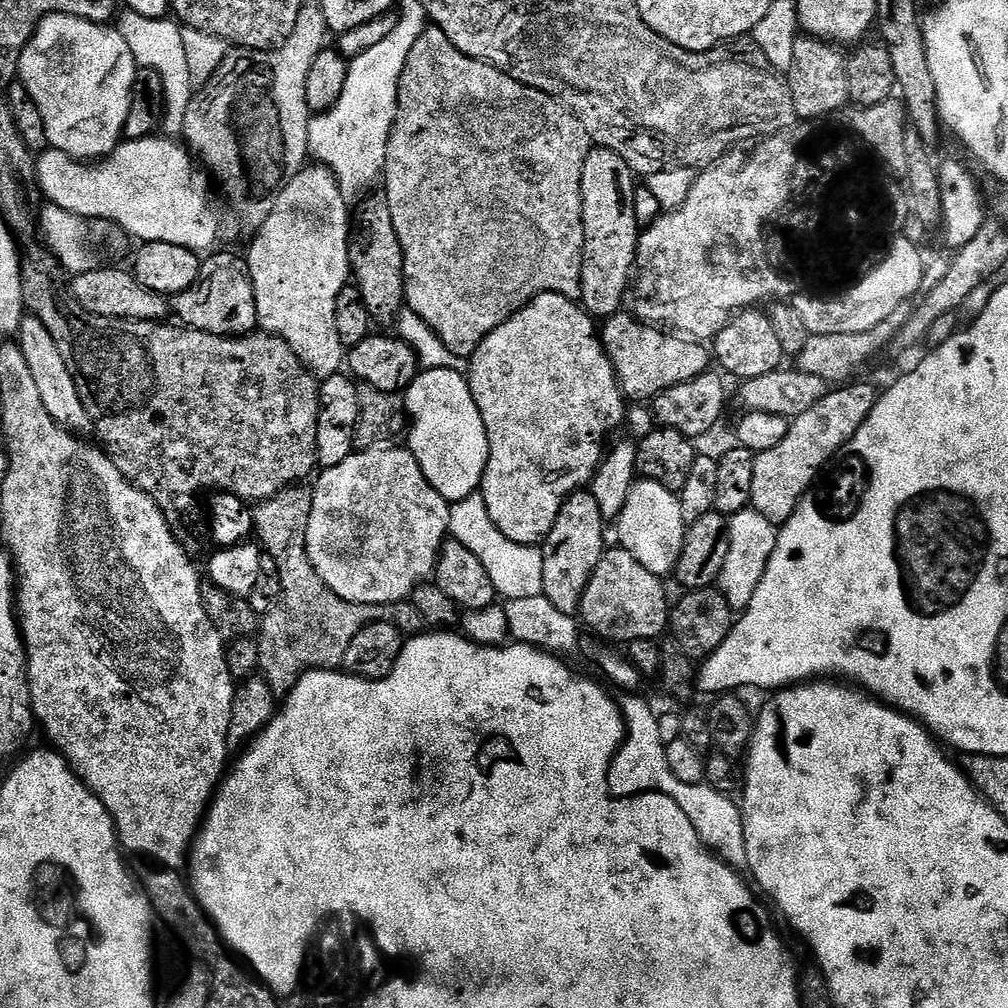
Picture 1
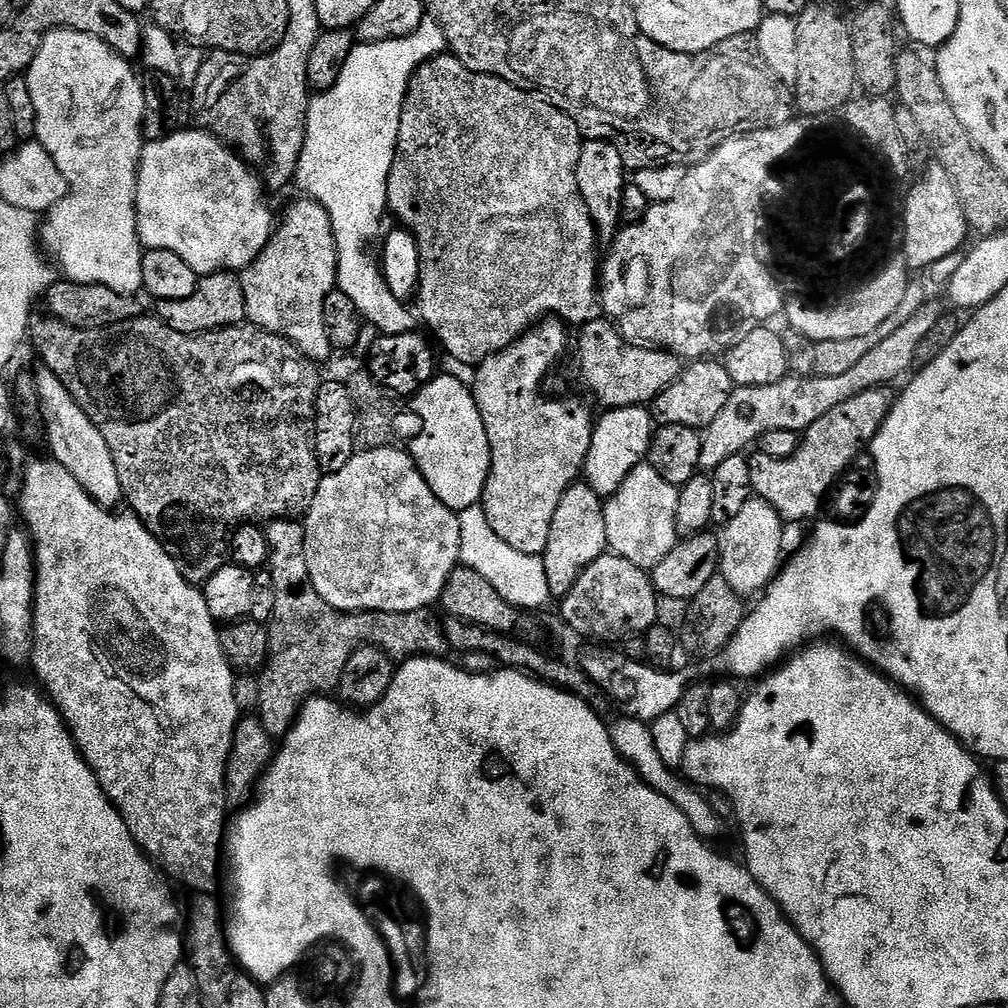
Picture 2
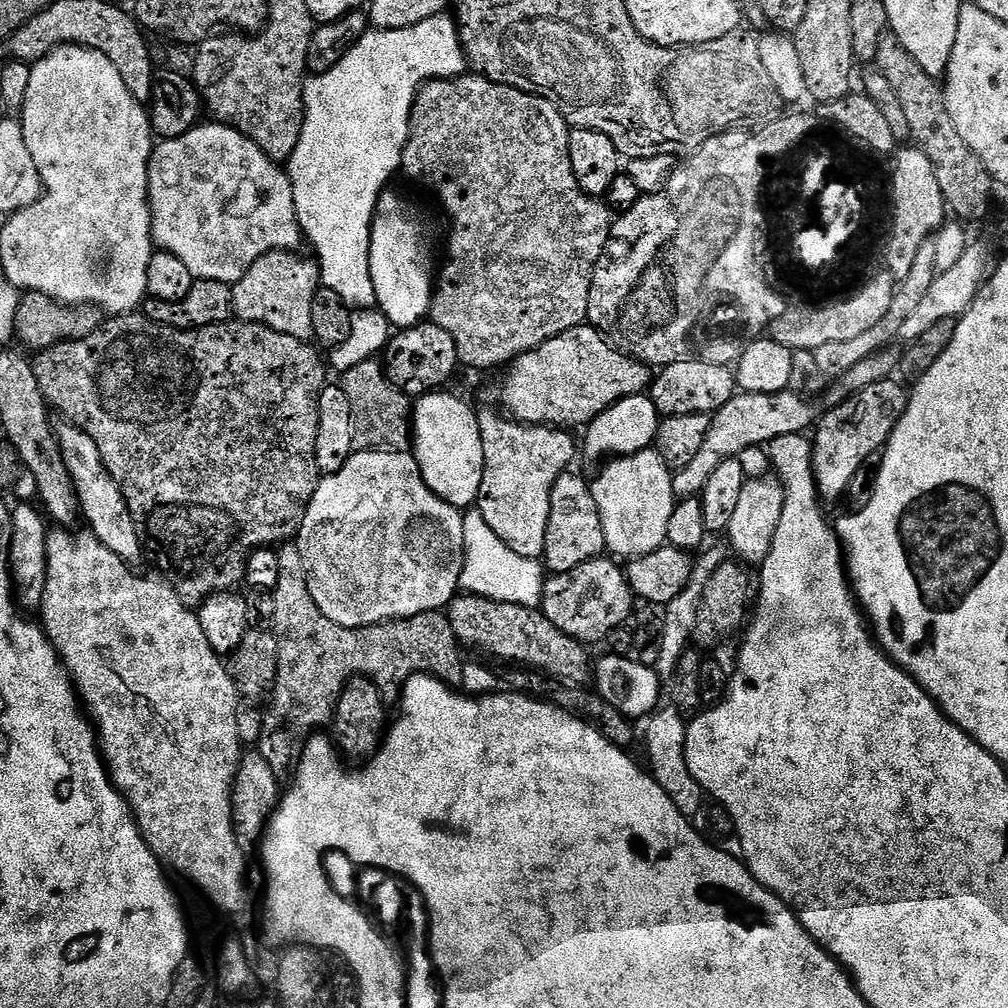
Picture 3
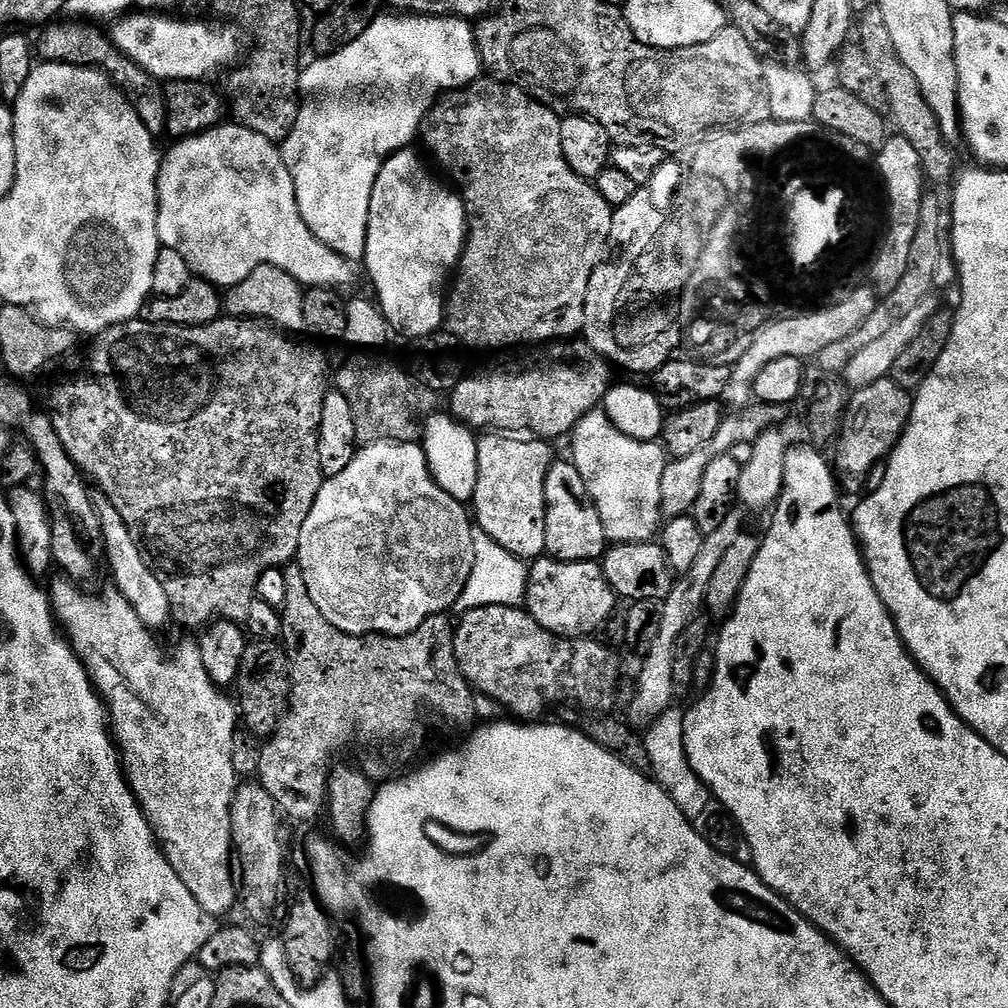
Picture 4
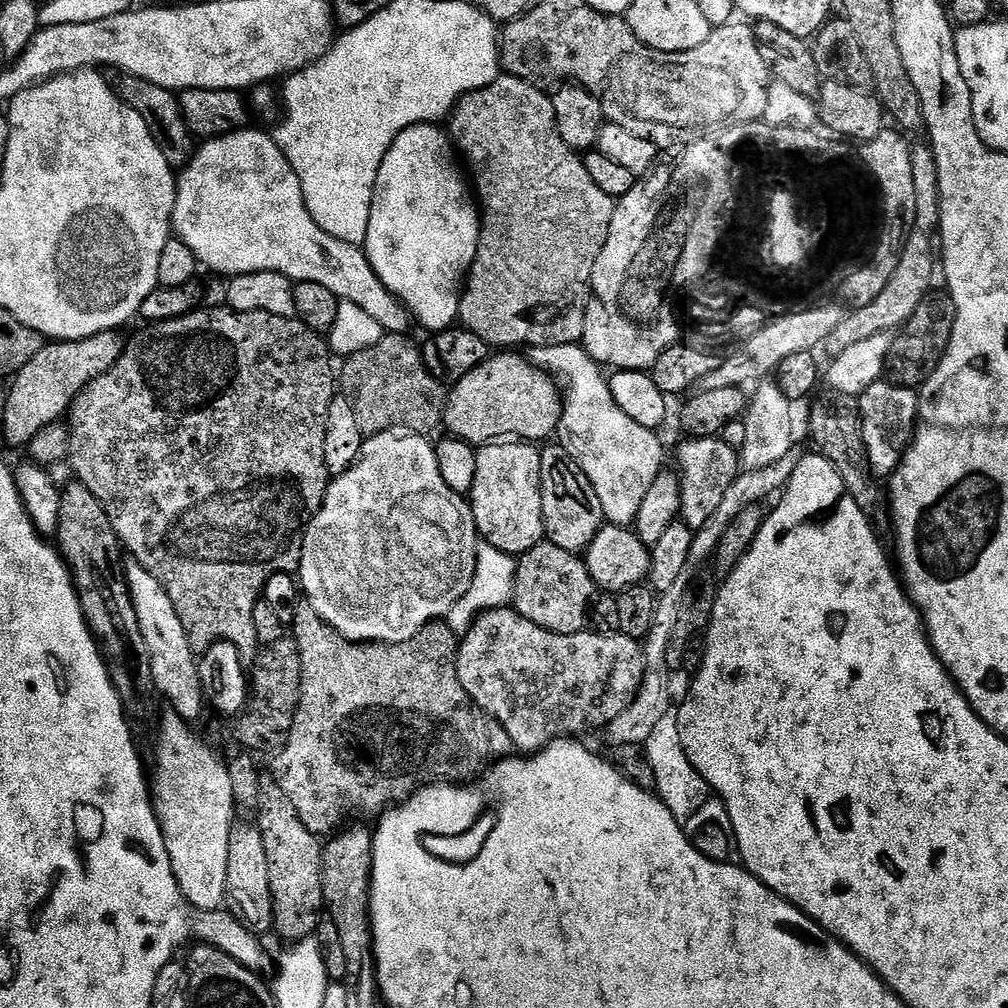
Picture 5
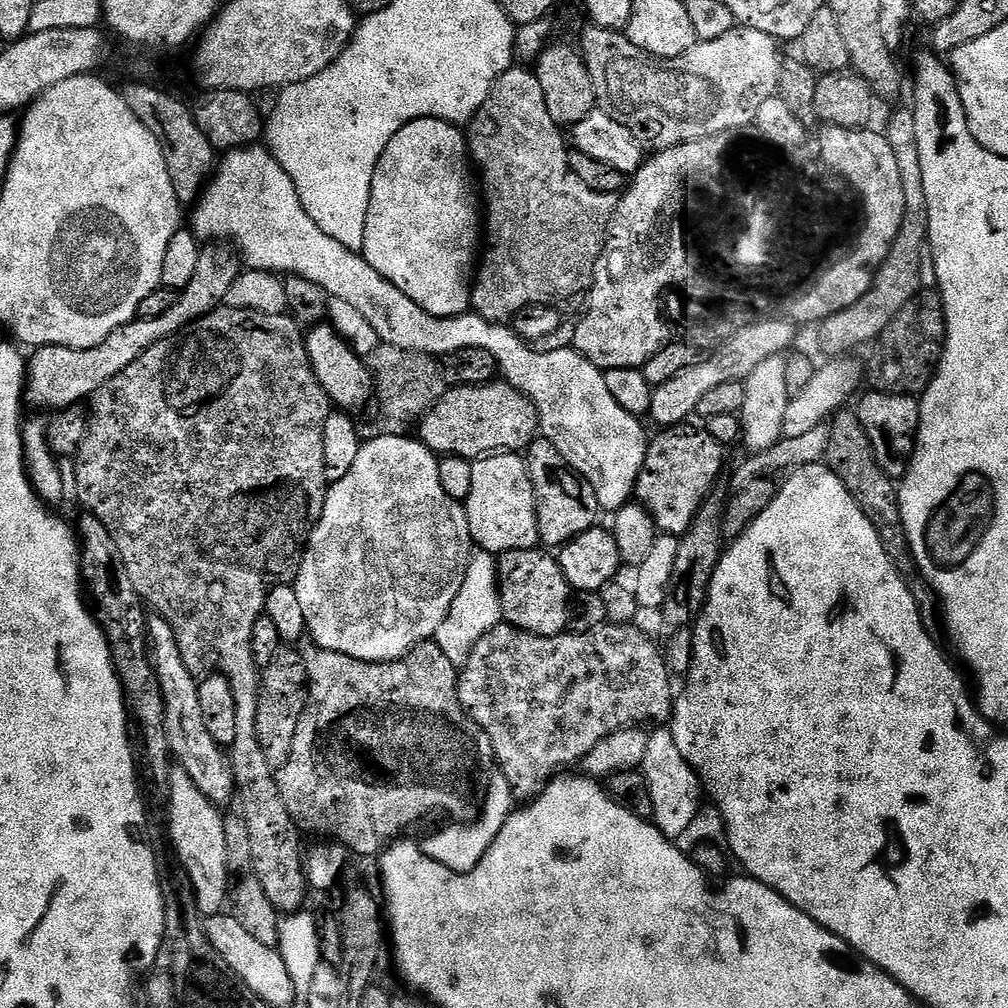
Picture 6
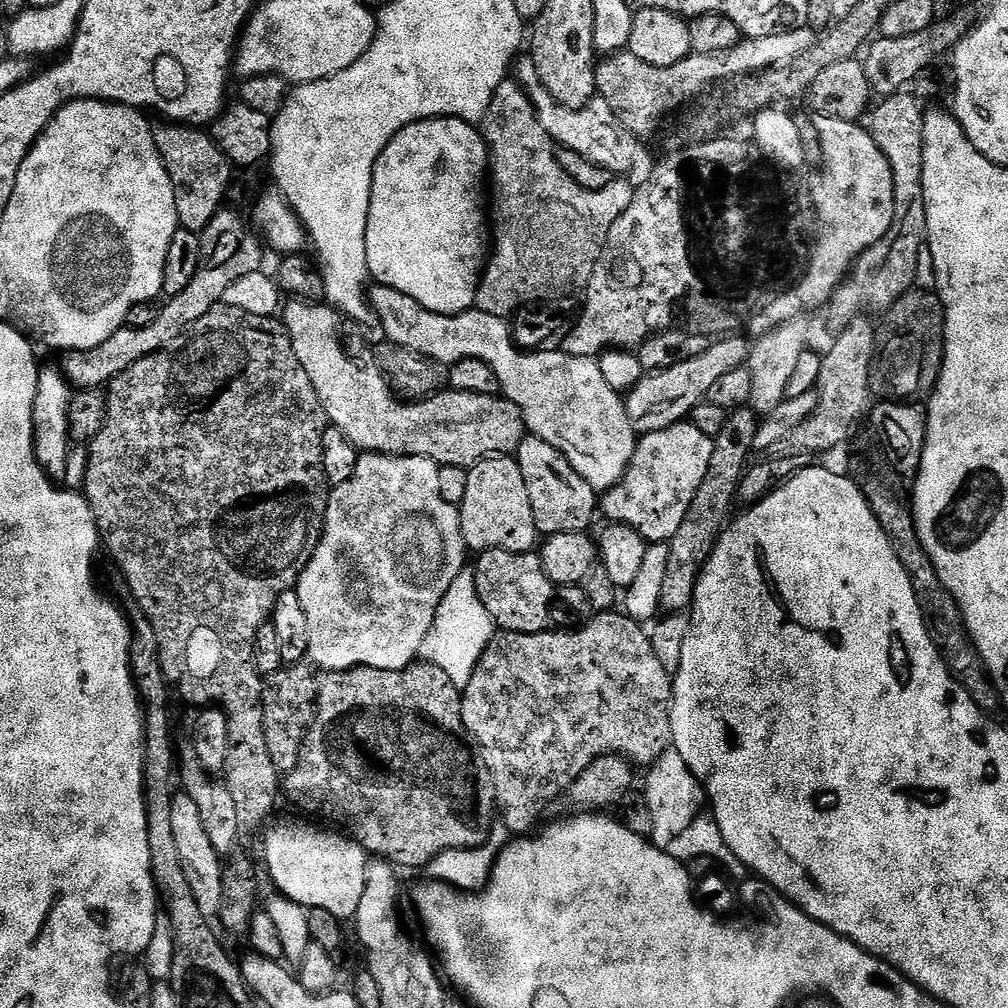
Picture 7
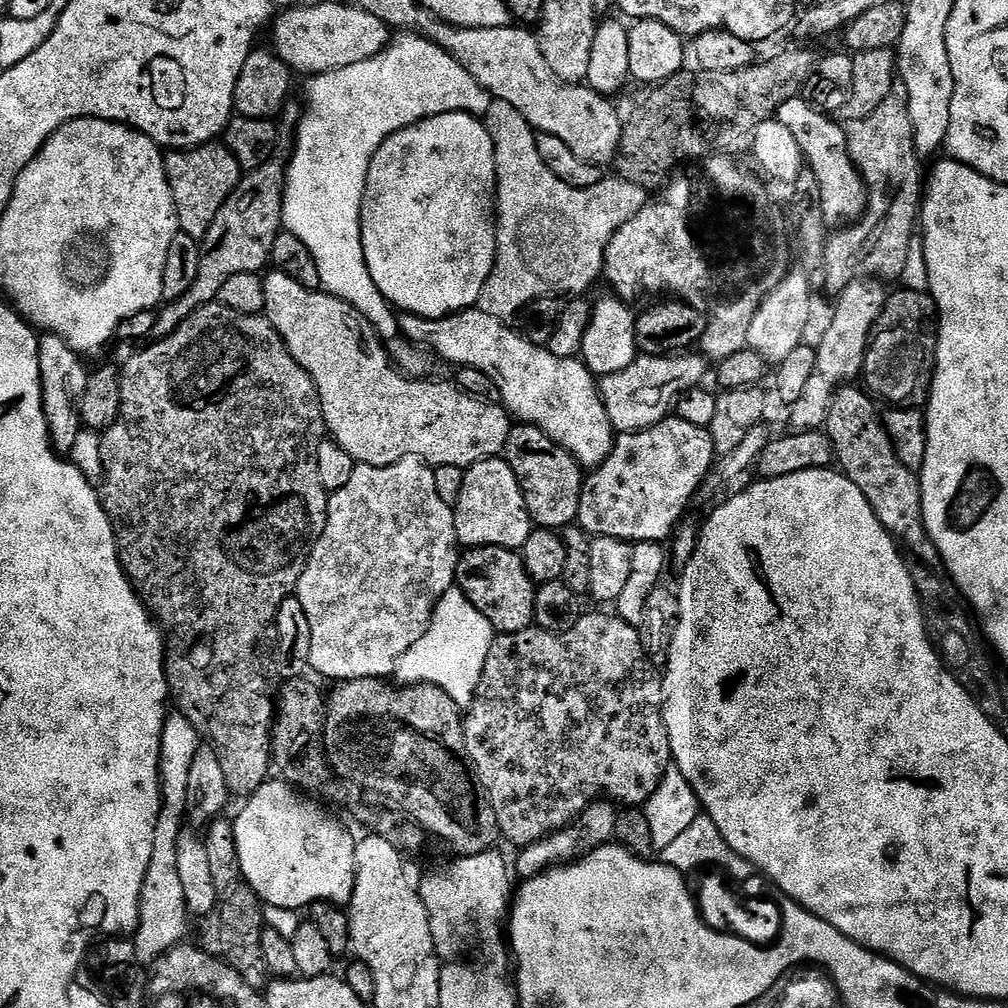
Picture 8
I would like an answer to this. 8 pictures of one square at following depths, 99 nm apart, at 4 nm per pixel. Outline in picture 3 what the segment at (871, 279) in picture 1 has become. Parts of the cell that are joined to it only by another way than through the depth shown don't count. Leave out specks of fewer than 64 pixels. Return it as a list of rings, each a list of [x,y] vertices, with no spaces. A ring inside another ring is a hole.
[[[886,270],[881,276],[864,284],[856,293],[845,295],[846,304],[828,302],[825,308],[816,306],[792,306],[770,325],[771,339],[777,340],[782,346],[798,352],[815,352],[818,346],[826,346],[826,342],[847,342],[858,338],[865,330],[872,329],[877,322],[886,318],[886,310],[890,310],[890,302],[896,293],[897,281]]]

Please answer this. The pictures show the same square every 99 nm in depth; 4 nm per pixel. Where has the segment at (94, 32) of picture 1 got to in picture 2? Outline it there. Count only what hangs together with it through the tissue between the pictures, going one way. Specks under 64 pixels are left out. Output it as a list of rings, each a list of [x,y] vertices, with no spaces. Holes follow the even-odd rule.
[[[55,28],[44,35],[42,46],[29,66],[26,79],[30,98],[34,98],[35,139],[62,170],[70,189],[54,207],[48,209],[40,240],[44,248],[60,260],[65,277],[75,284],[101,284],[127,296],[144,287],[144,252],[136,233],[136,175],[144,139],[144,86],[132,69],[133,61],[119,56],[102,38],[69,28]]]

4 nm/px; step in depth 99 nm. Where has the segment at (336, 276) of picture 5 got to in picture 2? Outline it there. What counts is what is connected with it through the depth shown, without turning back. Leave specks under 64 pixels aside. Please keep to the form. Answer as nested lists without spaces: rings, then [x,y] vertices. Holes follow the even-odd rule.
[[[177,130],[161,140],[149,140],[140,153],[140,169],[136,175],[136,233],[140,235],[141,245],[151,250],[170,250],[170,254],[178,254],[190,270],[194,270],[197,277],[213,276],[216,272],[239,273],[249,268],[258,258],[258,254],[268,245],[274,231],[274,216],[272,220],[272,208],[268,205],[266,189],[257,173],[244,162],[243,156],[233,150],[223,140],[213,136],[211,132],[195,130],[196,132],[184,132]]]

